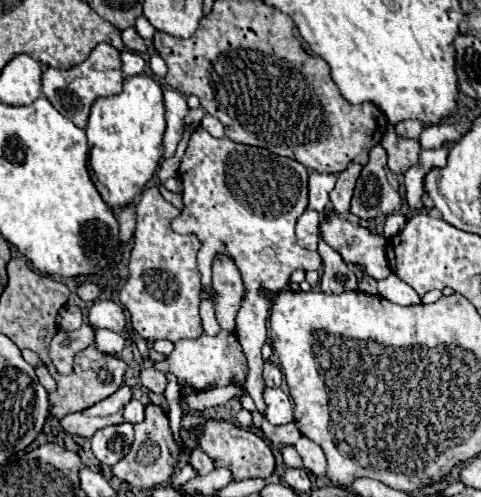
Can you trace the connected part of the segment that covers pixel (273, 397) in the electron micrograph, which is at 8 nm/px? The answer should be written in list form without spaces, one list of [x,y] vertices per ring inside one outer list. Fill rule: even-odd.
[[[266,389],[264,401],[266,401],[266,407],[268,407],[266,417],[272,425],[284,425],[284,423],[294,421],[290,397],[282,389]]]

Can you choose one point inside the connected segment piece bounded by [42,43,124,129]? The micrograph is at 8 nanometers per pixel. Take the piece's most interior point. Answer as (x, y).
(72, 92)

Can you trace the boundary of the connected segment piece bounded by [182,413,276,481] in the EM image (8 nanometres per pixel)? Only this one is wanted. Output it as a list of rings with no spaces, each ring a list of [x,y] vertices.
[[[186,413],[182,417],[182,429],[190,431],[194,427],[200,427],[202,433],[196,435],[198,447],[214,461],[214,467],[226,467],[232,473],[234,481],[242,481],[242,479],[268,479],[274,473],[274,455],[270,451],[270,447],[266,445],[266,441],[258,435],[254,435],[252,431],[246,431],[242,427],[236,427],[230,421],[218,421],[218,419],[204,419],[204,417],[196,417],[192,413]]]

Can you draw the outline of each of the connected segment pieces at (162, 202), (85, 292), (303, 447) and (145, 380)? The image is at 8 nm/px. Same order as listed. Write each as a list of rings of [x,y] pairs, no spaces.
[[[146,189],[136,205],[134,247],[130,253],[130,277],[120,291],[120,303],[130,311],[134,331],[146,339],[196,339],[202,335],[198,315],[200,305],[200,273],[196,267],[196,253],[200,241],[196,235],[178,235],[170,229],[170,221],[180,211],[170,205],[158,189]]]
[[[82,283],[82,285],[78,287],[78,295],[80,295],[82,301],[90,303],[90,301],[98,299],[98,295],[100,295],[100,287],[86,287],[86,283]]]
[[[302,435],[296,441],[294,449],[300,453],[306,471],[310,471],[314,475],[326,475],[326,457],[324,457],[324,451],[320,449],[320,445],[316,445],[314,441],[310,441],[308,437]]]
[[[146,367],[140,371],[140,383],[156,395],[164,393],[164,389],[166,389],[166,377],[160,371],[156,371],[154,367]]]

